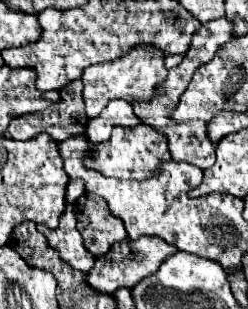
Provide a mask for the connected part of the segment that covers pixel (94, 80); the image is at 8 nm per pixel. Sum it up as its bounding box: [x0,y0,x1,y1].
[82,45,168,117]

